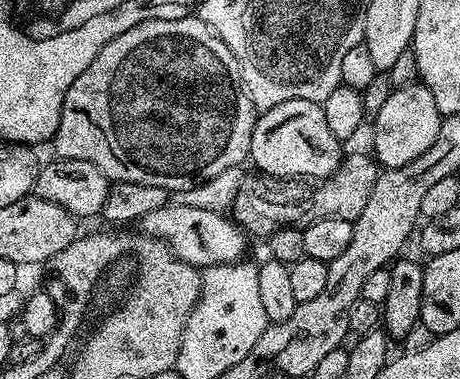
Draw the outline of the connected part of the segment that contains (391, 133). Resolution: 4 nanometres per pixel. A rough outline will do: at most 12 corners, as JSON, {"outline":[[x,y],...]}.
{"outline":[[413,82],[391,89],[372,119],[373,157],[412,164],[440,136],[444,115]]}

